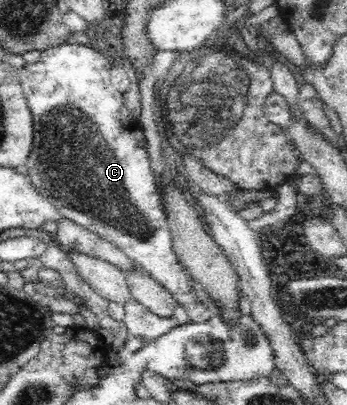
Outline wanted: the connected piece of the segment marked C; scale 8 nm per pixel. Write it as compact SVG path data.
M63 43L59 46L51 46L47 50L41 51L41 56L37 62L33 64L26 64L20 69L20 82L27 98L27 104L30 106L32 116L34 119L35 133L33 138L33 148L28 156L26 162L27 176L32 183L32 186L36 189L38 194L45 196L50 204L53 204L58 210L61 217L67 217L73 219L73 222L79 223L82 227L91 230L99 238L104 238L109 241L110 244L116 246L123 254L126 254L129 258L135 262L136 266L139 266L143 270L147 271L147 274L157 279L161 285L165 286L167 290L171 291L175 300L182 306L188 314L188 320L191 323L202 323L208 321L213 313L210 308L207 308L204 304L201 304L196 297L197 288L189 285L189 273L187 269L179 262L177 253L173 251L173 237L168 227L167 215L163 207L161 197L157 185L155 185L155 178L153 178L153 171L150 165L150 156L146 151L145 139L142 127L138 120L133 118L126 106L123 104L123 93L117 88L111 86L111 78L109 78L109 70L111 70L111 64L107 60L105 53L101 47L96 47L93 43L86 45L79 45L79 43Z

